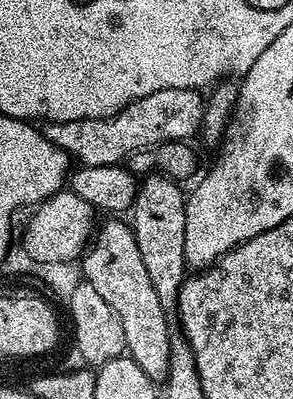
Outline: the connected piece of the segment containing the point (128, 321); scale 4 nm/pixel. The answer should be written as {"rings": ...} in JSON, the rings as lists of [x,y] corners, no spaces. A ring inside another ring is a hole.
{"rings":[[[107,219],[96,226],[95,232],[80,258],[79,266],[82,278],[89,282],[95,290],[99,291],[100,297],[111,307],[111,311],[119,319],[123,327],[123,338],[126,339],[125,348],[127,355],[139,367],[143,367],[150,379],[155,383],[166,380],[168,375],[168,327],[167,319],[164,318],[162,306],[159,304],[159,295],[155,295],[155,287],[151,287],[151,278],[147,275],[147,266],[143,264],[143,255],[139,255],[139,243],[135,243],[135,235],[128,224],[121,219]]]}

